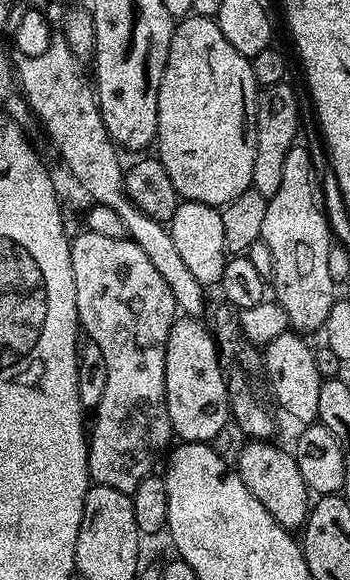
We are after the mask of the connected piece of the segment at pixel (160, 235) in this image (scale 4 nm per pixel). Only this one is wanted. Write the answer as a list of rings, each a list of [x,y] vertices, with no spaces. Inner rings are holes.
[[[54,31],[51,35],[51,42],[40,55],[19,56],[17,60],[16,77],[17,80],[18,77],[22,80],[22,89],[26,92],[26,101],[34,108],[35,115],[42,120],[42,125],[46,128],[51,143],[58,148],[58,153],[62,156],[67,171],[74,176],[75,183],[91,197],[89,200],[93,204],[112,207],[112,211],[116,211],[116,215],[120,215],[129,240],[134,241],[136,247],[140,247],[140,251],[144,251],[144,255],[148,255],[152,267],[156,267],[156,271],[160,271],[164,283],[168,283],[168,288],[172,290],[172,299],[176,299],[179,310],[187,317],[201,318],[202,312],[206,309],[207,290],[198,282],[196,275],[192,275],[192,270],[185,265],[183,257],[180,256],[176,248],[176,243],[172,243],[169,228],[163,222],[144,215],[144,211],[140,211],[140,207],[136,207],[132,203],[132,199],[128,199],[124,165],[118,162],[119,146],[114,144],[104,127],[102,112],[98,109],[95,86],[92,84],[87,70],[86,73],[82,70],[83,62],[72,51],[65,32]]]

